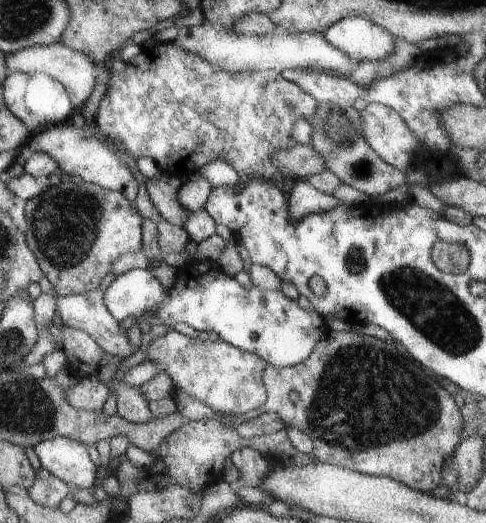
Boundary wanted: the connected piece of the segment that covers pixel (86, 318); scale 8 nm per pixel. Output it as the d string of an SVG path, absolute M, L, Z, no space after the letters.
M101 288L97 290L91 290L91 292L85 292L85 294L77 294L77 296L57 296L57 302L55 302L55 316L59 320L63 320L63 324L67 328L73 328L73 330L81 330L85 334L89 334L95 344L105 352L105 354L111 354L111 356L119 356L119 358L127 358L131 356L131 346L129 346L129 340L127 340L127 332L121 332L119 328L119 322L109 314L109 310L105 308L103 304L103 292Z

